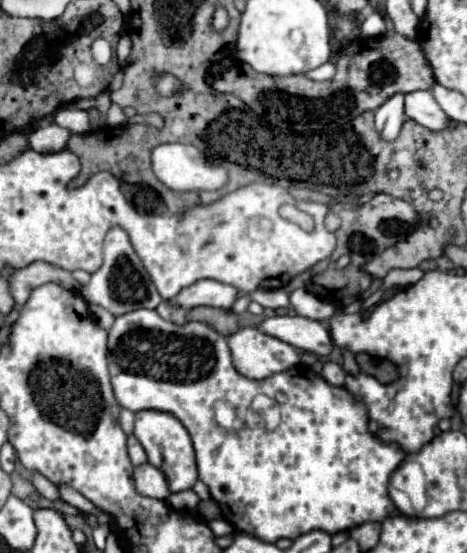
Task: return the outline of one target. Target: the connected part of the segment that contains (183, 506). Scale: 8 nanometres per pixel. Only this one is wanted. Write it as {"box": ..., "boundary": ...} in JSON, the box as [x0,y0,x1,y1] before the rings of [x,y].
{"box":[166,490,200,512],"boundary":[[[193,490],[174,492],[169,496],[168,500],[166,500],[166,504],[168,504],[170,508],[173,507],[175,510],[182,510],[182,512],[194,510],[194,508],[198,506],[198,502],[200,502],[200,498],[198,498]]]}

